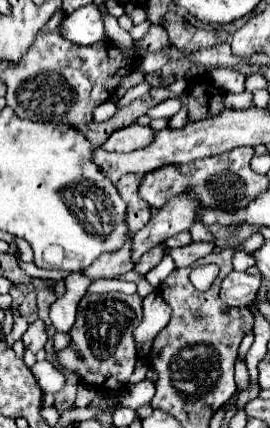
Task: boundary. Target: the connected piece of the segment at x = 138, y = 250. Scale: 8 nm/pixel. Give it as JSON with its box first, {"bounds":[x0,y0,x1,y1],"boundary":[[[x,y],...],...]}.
{"bounds":[131,194,197,262],"boundary":[[[193,194],[175,196],[167,206],[163,206],[157,216],[149,220],[149,224],[133,234],[133,250],[131,256],[137,262],[145,252],[149,252],[155,244],[165,242],[169,236],[175,236],[195,222],[197,200]]]}

